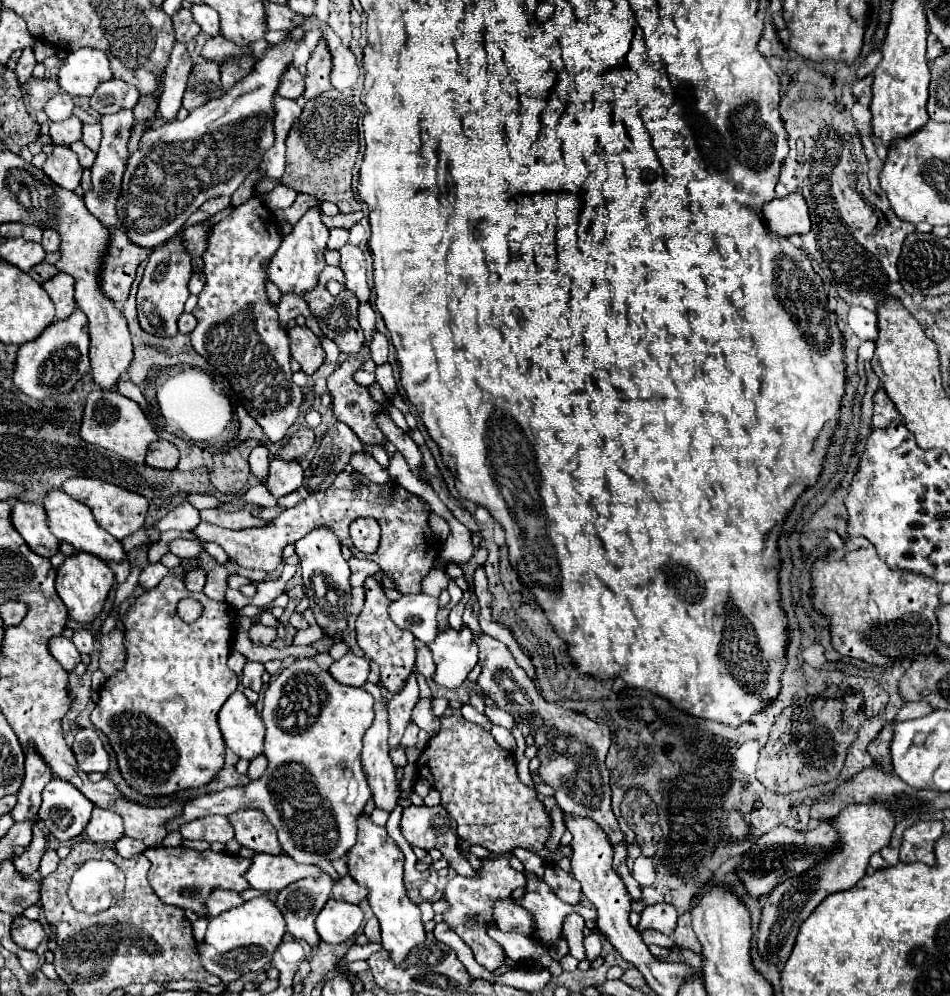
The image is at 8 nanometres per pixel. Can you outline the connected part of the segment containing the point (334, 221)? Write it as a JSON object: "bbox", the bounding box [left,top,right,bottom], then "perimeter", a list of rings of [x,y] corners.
{"bbox":[320,210,362,228],"perimeter":[[[320,210],[320,214],[322,214],[322,222],[328,226],[328,228],[332,228],[332,226],[340,226],[340,228],[352,228],[356,222],[360,222],[362,220],[362,212],[354,212],[354,214],[342,214],[342,212],[338,212],[336,216],[326,216],[322,210]]]}

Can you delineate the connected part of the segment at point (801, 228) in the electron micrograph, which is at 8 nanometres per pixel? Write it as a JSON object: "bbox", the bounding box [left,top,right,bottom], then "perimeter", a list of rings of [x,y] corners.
{"bbox":[762,192,810,236],"perimeter":[[[794,192],[784,198],[774,198],[764,204],[762,208],[766,226],[770,232],[778,236],[792,236],[792,234],[806,234],[810,232],[810,218],[808,218],[808,206],[802,198],[802,194]]]}

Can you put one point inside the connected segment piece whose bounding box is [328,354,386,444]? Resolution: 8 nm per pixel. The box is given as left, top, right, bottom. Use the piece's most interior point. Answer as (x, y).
(352, 404)

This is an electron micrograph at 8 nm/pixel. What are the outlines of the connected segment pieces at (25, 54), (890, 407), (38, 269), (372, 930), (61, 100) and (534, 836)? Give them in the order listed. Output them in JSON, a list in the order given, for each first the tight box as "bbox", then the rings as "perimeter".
[{"bbox":[16,48,36,84],"perimeter":[[[24,48],[24,50],[22,50],[22,56],[20,56],[18,64],[16,64],[16,74],[18,74],[20,84],[26,84],[26,80],[32,76],[34,66],[36,66],[34,50],[32,50],[32,48]]]},{"bbox":[872,388,900,428],"perimeter":[[[880,388],[876,394],[874,394],[874,420],[872,420],[872,426],[874,428],[886,428],[892,420],[898,420],[900,414],[896,412],[892,400],[888,398],[888,394]]]},{"bbox":[30,262,58,282],"perimeter":[[[40,262],[38,266],[34,266],[32,270],[30,270],[30,276],[36,280],[36,282],[46,282],[46,280],[50,280],[54,274],[58,274],[58,270],[56,270],[56,266],[52,266],[52,264],[46,264],[46,262]]]},{"bbox":[364,916,380,942],"perimeter":[[[372,916],[366,926],[364,926],[364,934],[370,942],[380,942],[380,924],[378,924],[378,918]]]},{"bbox":[44,92,74,122],"perimeter":[[[60,92],[56,96],[52,96],[46,104],[44,104],[44,112],[48,114],[48,118],[52,122],[60,122],[60,120],[68,120],[72,116],[74,110],[74,102],[68,94]]]},{"bbox":[416,708,552,858],"perimeter":[[[448,708],[440,716],[440,722],[438,734],[430,738],[416,766],[418,774],[440,792],[442,806],[458,822],[460,840],[484,846],[496,856],[512,852],[516,846],[532,850],[540,858],[550,856],[546,848],[552,832],[550,814],[538,800],[534,788],[520,782],[514,754],[498,746],[482,726],[464,720],[460,710]]]}]

